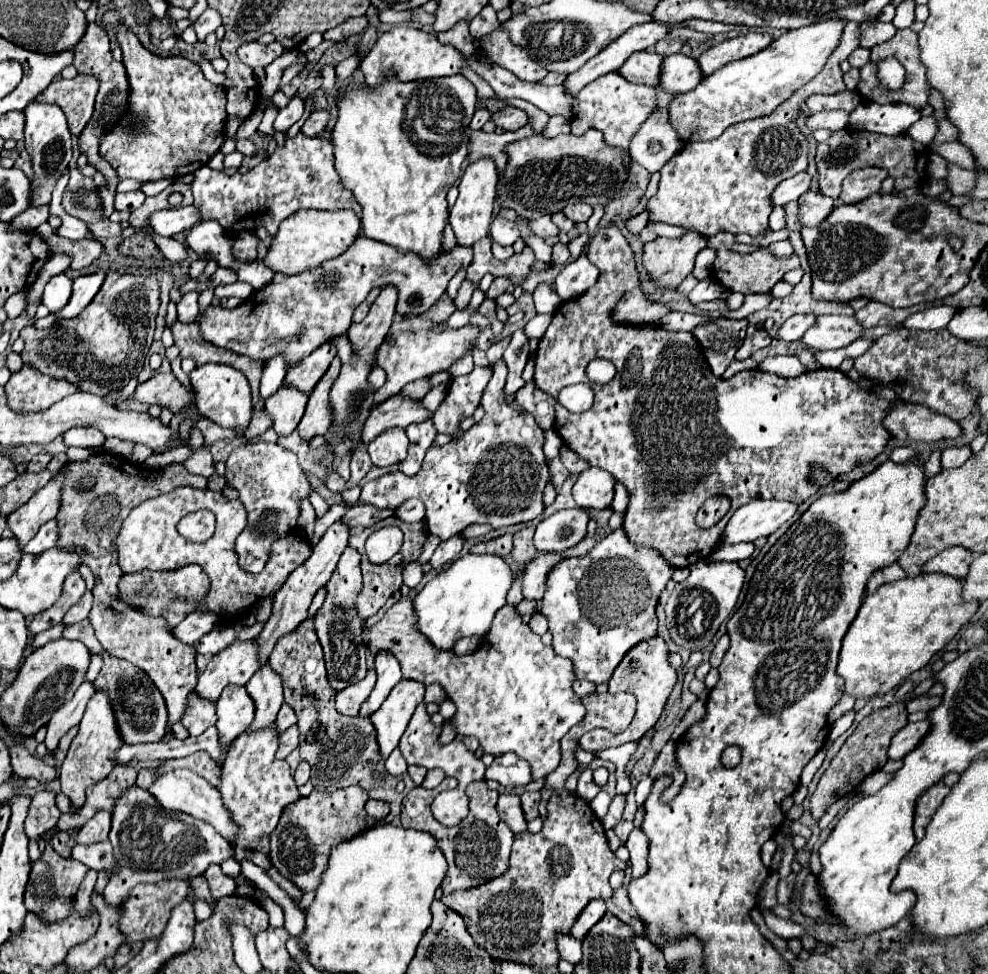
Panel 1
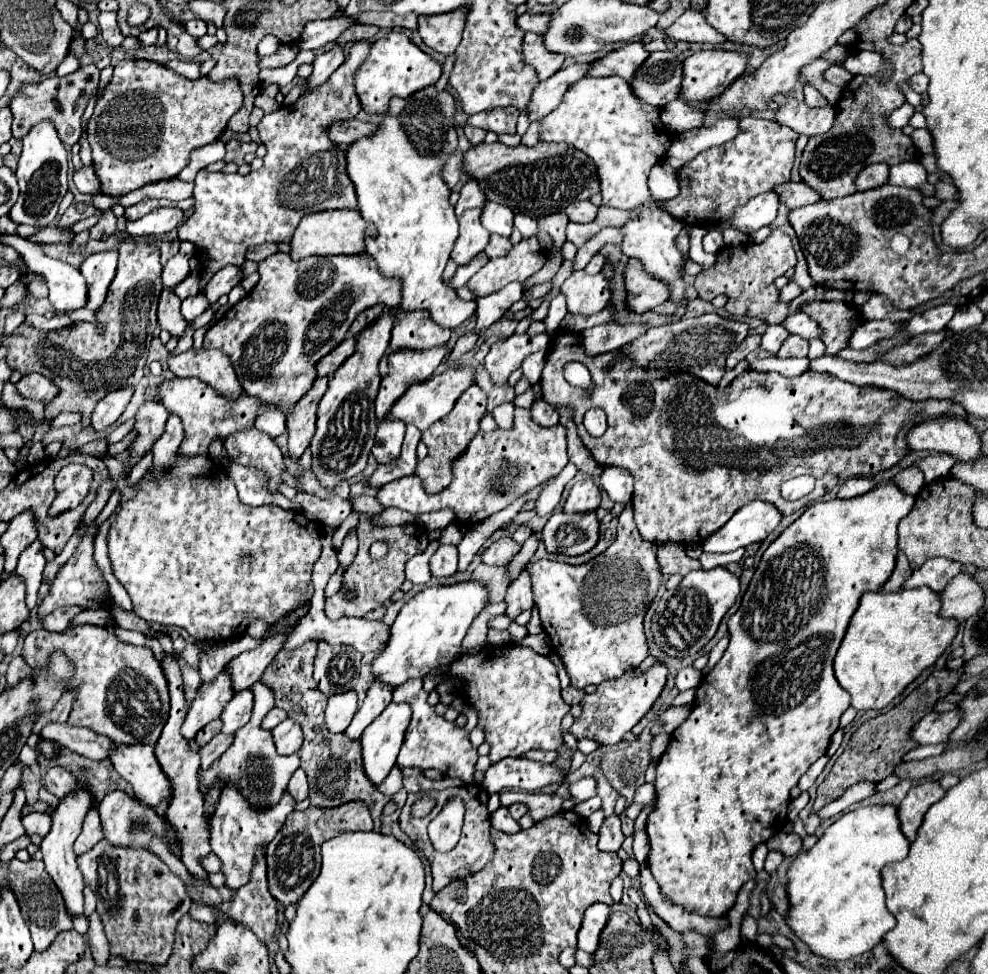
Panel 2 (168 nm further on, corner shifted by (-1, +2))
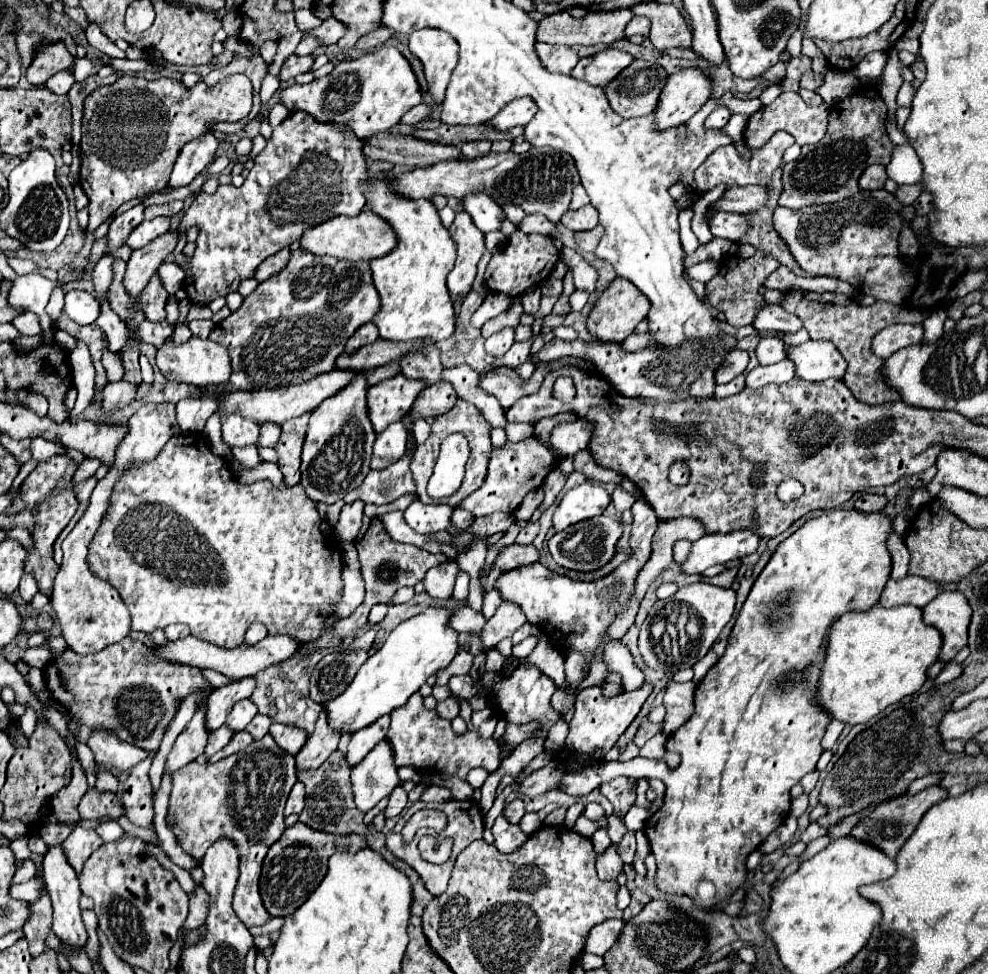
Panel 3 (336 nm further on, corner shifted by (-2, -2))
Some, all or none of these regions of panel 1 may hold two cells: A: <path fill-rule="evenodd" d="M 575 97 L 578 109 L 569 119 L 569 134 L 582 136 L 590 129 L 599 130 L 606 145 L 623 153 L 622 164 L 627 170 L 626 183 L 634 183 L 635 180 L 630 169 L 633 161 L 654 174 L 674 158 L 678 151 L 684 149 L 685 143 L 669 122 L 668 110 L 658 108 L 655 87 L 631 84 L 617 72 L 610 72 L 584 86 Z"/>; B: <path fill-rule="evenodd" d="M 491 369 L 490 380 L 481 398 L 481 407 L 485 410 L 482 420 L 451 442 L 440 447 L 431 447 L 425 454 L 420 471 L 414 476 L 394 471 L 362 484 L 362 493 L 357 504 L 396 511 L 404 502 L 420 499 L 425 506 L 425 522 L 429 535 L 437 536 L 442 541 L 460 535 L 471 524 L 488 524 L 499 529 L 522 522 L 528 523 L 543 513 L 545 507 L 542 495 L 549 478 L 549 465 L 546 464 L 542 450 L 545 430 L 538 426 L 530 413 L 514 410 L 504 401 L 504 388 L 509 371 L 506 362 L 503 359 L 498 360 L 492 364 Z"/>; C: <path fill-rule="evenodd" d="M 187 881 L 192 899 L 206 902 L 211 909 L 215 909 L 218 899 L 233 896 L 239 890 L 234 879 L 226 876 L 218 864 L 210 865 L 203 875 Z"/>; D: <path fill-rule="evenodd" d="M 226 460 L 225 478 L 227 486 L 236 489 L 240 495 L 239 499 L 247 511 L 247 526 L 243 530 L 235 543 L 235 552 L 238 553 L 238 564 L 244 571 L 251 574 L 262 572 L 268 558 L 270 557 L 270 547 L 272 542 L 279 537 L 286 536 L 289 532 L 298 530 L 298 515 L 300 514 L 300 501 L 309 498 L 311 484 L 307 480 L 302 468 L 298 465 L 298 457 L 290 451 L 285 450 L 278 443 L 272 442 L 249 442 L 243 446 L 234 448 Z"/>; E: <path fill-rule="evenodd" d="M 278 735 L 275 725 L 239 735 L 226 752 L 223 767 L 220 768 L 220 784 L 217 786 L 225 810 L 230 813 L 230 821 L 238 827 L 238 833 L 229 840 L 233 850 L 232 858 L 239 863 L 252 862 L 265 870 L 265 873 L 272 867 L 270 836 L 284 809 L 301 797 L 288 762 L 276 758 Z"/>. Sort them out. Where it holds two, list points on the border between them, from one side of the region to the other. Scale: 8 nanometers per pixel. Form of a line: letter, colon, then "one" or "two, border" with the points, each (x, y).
A: two, border (658, 108), (641, 124), (631, 138), (628, 153), (632, 161)
B: one
C: two, border (203, 875), (207, 881), (210, 893), (216, 901)
D: one
E: one

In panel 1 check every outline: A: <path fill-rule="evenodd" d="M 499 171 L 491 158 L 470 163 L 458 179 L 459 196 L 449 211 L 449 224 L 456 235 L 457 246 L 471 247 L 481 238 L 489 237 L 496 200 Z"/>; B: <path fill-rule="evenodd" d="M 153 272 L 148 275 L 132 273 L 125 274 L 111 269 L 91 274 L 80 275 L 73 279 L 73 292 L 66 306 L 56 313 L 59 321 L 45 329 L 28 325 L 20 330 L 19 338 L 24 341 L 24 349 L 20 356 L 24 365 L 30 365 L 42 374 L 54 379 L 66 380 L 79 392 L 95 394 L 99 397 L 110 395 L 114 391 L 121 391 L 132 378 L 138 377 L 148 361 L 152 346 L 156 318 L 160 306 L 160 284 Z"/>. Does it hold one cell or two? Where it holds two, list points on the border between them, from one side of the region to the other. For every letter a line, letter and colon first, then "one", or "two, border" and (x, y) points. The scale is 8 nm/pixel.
A: one
B: two, border (107, 272), (96, 295), (76, 317), (59, 319)

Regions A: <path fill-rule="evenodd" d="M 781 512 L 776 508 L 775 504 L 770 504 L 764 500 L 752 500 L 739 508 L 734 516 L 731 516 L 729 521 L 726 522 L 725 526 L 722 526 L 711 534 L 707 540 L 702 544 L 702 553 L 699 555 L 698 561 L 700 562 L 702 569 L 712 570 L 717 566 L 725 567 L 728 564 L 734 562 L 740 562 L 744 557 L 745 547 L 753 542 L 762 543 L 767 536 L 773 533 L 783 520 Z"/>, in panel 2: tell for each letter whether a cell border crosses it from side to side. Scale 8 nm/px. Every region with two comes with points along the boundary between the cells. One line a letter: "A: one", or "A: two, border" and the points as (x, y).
A: two, border (744, 547), (741, 546), (725, 552), (702, 551)

